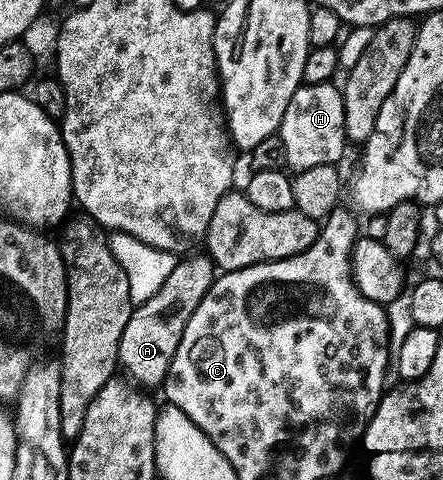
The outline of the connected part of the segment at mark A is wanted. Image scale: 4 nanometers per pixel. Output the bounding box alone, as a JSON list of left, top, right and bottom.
[118,254,215,390]

